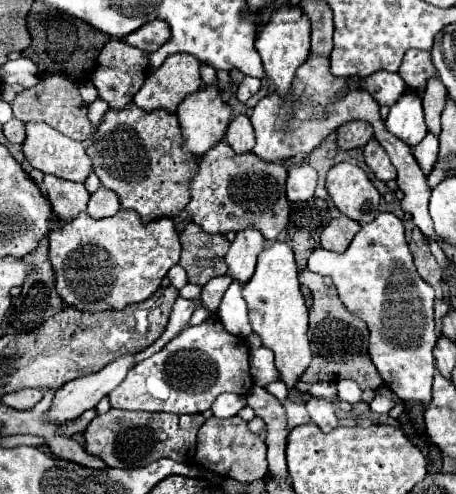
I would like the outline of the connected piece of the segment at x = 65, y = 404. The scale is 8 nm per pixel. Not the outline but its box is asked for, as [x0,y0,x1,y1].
[48,353,138,425]

